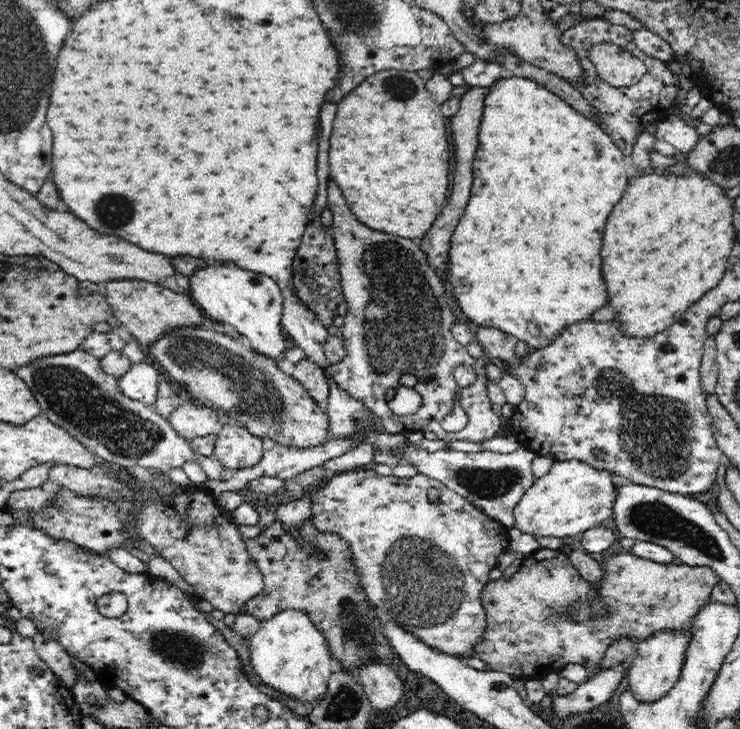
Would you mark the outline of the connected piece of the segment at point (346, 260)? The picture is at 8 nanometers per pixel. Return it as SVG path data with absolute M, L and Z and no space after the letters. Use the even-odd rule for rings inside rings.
M328 182L328 208L333 215L332 236L340 261L340 276L342 290L347 304L347 312L343 316L343 325L340 337L344 341L346 354L342 362L330 364L330 376L344 391L352 397L360 400L372 413L382 418L384 430L388 433L423 433L428 430L436 434L438 439L469 440L470 442L483 442L489 438L498 436L500 429L500 417L492 411L492 402L488 397L488 381L486 376L486 364L489 359L480 354L469 354L463 344L460 344L450 335L451 326L456 323L456 315L444 316L442 302L449 296L447 284L428 266L424 266L426 258L422 256L423 250L418 242L412 239L397 237L383 232L374 232L372 228L364 226L362 222L356 222L354 214L348 210L348 204L344 198L340 198L340 190L336 190L336 184ZM464 364L474 367L477 371L477 381L470 386L462 388L456 382L453 368ZM404 374L413 374L418 378L415 385L416 391L422 397L422 406L414 414L398 416L387 405L385 391L398 386L398 379ZM460 400L460 406L468 416L468 422L462 430L453 433L442 429L440 422L448 416L454 408L454 404Z

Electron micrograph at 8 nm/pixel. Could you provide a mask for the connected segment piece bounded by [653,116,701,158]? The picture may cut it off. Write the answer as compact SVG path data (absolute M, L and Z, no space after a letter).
M668 116L657 121L657 128L653 136L656 140L665 140L678 149L678 157L688 155L696 146L701 135L696 133L696 128L687 125L677 116Z

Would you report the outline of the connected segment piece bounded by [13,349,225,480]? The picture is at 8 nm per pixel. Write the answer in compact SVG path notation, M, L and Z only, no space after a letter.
M80 349L68 354L40 358L28 366L14 370L30 387L41 414L50 422L67 430L97 458L119 470L131 466L156 468L168 473L188 460L197 462L208 479L225 479L224 466L215 457L205 458L189 448L189 441L180 436L167 418L149 410L143 402L125 397L117 386L117 376L106 374L99 358Z

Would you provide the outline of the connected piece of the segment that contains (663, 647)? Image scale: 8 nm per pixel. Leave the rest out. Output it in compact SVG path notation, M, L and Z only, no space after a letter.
M687 628L675 632L674 629L657 630L656 634L638 642L638 654L628 667L628 686L634 697L640 701L655 701L663 697L680 678L687 651L693 640L693 634Z

